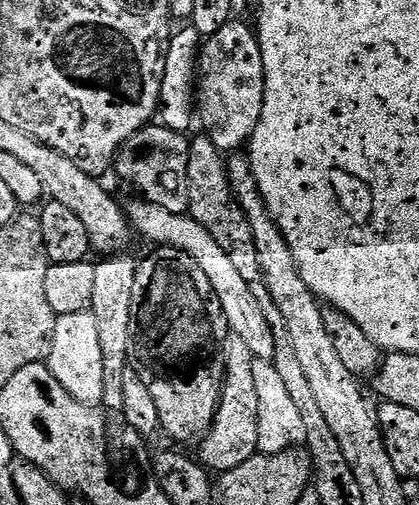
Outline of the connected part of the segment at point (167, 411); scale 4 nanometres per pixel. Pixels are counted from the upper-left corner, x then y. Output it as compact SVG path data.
M156 247L143 260L139 260L136 276L134 277L134 301L132 302L132 349L129 352L129 364L131 370L138 373L139 377L146 384L146 389L153 396L154 405L158 408L158 417L161 430L168 433L174 440L182 443L188 443L193 440L203 438L205 432L212 427L213 417L220 405L220 393L224 384L224 345L225 339L231 334L229 322L226 321L226 313L223 312L222 301L219 300L214 293L214 289L210 285L210 281L206 278L206 273L202 273L202 268L198 265L198 261L194 261L194 257L190 257L190 253L182 253L173 247Z

